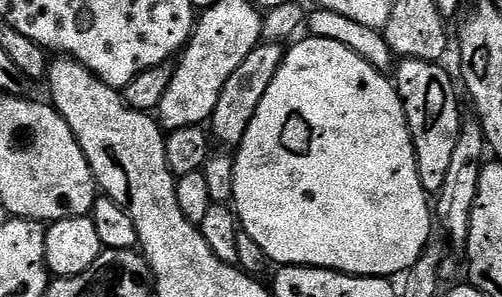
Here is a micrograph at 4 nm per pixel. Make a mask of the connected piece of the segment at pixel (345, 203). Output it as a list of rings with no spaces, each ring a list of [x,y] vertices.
[[[308,35],[307,40],[296,39],[294,43],[286,49],[283,61],[280,62],[280,68],[276,72],[276,76],[272,82],[269,83],[269,88],[260,100],[260,105],[257,106],[256,114],[252,118],[248,126],[247,133],[243,136],[242,142],[237,147],[234,153],[235,158],[235,194],[233,197],[233,211],[239,217],[239,222],[242,231],[247,232],[252,236],[253,241],[257,242],[257,246],[261,248],[263,254],[268,261],[276,260],[276,265],[290,266],[292,264],[301,264],[309,268],[331,268],[335,272],[348,272],[350,276],[381,276],[384,278],[395,278],[395,275],[406,273],[408,270],[415,267],[420,260],[423,259],[425,253],[428,251],[429,245],[427,243],[431,240],[431,222],[433,224],[433,204],[429,199],[429,194],[423,189],[423,183],[419,177],[419,163],[415,157],[415,143],[411,141],[411,131],[407,125],[407,115],[403,109],[403,100],[399,97],[399,90],[395,87],[390,79],[387,80],[380,69],[373,67],[365,58],[358,56],[349,46],[345,46],[336,40],[329,38],[317,38],[316,36]]]

